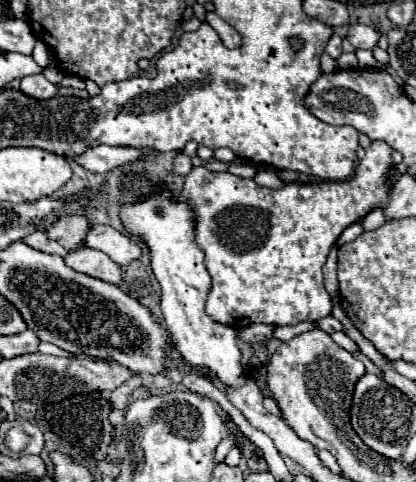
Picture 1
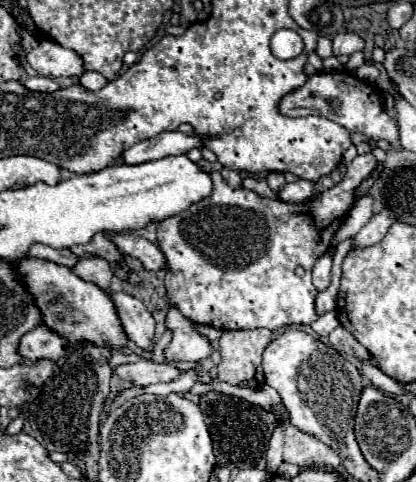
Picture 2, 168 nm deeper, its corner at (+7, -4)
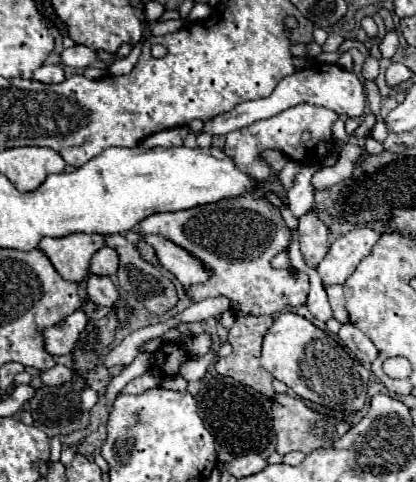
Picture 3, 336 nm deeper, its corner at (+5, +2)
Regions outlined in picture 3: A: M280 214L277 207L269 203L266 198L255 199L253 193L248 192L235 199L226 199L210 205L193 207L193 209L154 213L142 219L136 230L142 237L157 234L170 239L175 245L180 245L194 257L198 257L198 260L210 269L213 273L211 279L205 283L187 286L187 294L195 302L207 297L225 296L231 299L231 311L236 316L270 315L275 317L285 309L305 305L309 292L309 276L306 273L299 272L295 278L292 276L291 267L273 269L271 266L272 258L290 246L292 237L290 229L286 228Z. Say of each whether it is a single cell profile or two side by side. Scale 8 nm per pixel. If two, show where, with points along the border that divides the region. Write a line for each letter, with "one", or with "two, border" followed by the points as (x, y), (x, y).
A: one

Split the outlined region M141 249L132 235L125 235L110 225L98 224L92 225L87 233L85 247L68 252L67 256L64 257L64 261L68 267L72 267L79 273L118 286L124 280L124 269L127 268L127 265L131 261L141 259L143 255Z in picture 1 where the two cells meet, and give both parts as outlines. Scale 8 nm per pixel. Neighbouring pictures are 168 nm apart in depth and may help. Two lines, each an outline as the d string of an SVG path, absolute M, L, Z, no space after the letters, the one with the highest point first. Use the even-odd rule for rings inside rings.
M103 224L91 226L86 236L85 247L107 254L123 269L126 269L131 261L141 259L143 255L135 237Z
M79 248L68 252L64 261L68 267L72 267L79 273L113 283L113 285L118 286L124 280L124 269L112 261L107 254L97 249Z

